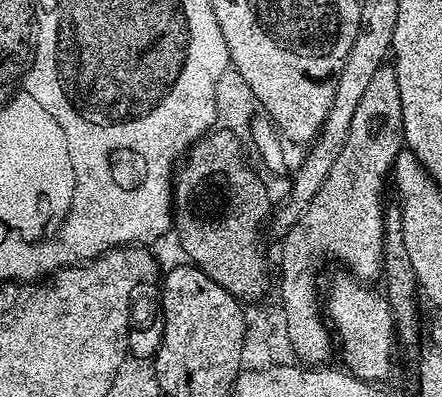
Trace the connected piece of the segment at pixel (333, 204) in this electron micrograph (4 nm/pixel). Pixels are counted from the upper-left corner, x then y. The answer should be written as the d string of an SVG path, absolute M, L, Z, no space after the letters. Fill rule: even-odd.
M384 64L379 67L375 74L373 74L372 80L368 83L368 89L362 94L360 99L360 105L357 106L357 114L353 116L353 122L349 128L349 135L345 140L344 146L341 148L339 154L337 154L336 161L333 162L332 168L327 168L327 176L323 176L323 180L319 180L319 188L315 188L315 195L312 202L309 202L305 206L305 209L298 215L297 222L294 226L284 233L282 237L283 246L281 248L281 271L279 271L279 278L285 282L285 309L289 314L289 308L315 308L315 316L307 316L307 318L317 318L323 314L323 308L321 305L321 296L317 294L317 288L315 286L315 268L319 267L324 258L333 258L335 260L340 259L339 262L349 269L351 274L358 277L365 282L371 282L380 277L383 267L383 238L384 238L384 224L383 218L385 215L385 203L381 198L381 190L385 184L385 174L387 175L392 171L396 157L400 150L405 146L406 140L404 138L404 116L401 114L401 90L398 85L397 76L394 65ZM351 260L367 260L367 268L375 268L376 272L363 272L363 268L351 268Z

